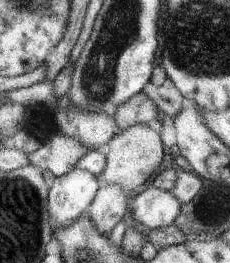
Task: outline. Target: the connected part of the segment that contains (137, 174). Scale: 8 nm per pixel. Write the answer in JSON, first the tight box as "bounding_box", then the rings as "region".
{"bounding_box":[95,124,164,191],"region":[[[134,124],[121,130],[120,134],[112,135],[104,144],[104,168],[95,174],[100,187],[104,184],[116,184],[122,190],[132,191],[136,186],[144,184],[148,177],[156,170],[164,156],[164,148],[160,141],[160,134],[147,124]]]}

